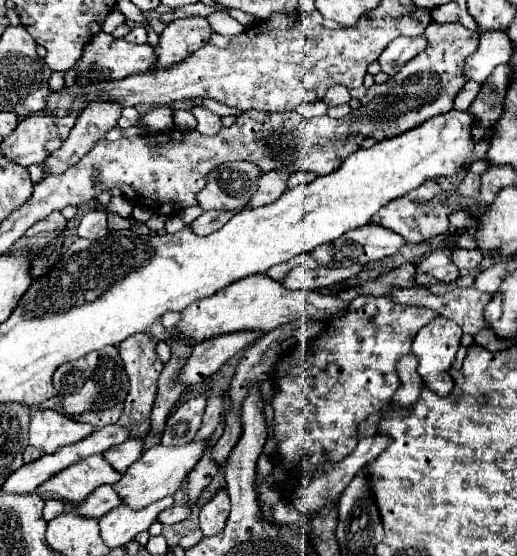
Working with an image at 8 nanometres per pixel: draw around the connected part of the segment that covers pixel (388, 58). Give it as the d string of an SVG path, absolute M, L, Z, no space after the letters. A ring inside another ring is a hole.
M423 34L415 36L415 38L405 38L405 36L395 38L379 56L381 70L389 76L395 76L399 72L399 68L405 66L419 52L423 52L425 46L427 46L427 38Z

